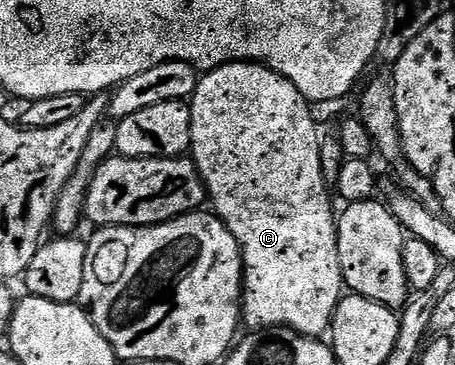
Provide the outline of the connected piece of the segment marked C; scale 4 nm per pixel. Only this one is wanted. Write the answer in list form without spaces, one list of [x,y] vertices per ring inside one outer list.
[[[226,63],[206,72],[196,85],[196,91],[189,98],[191,109],[191,145],[190,158],[193,160],[199,175],[203,178],[203,186],[207,188],[209,203],[214,214],[233,233],[239,242],[243,254],[243,298],[241,300],[241,319],[248,323],[251,329],[266,329],[268,327],[288,327],[302,335],[323,337],[331,330],[331,318],[337,309],[340,299],[345,294],[345,284],[341,273],[341,257],[337,253],[337,211],[331,208],[331,195],[327,192],[329,180],[321,169],[321,153],[319,144],[321,134],[315,128],[315,119],[311,116],[312,104],[289,82],[284,75],[271,71],[261,63]]]

